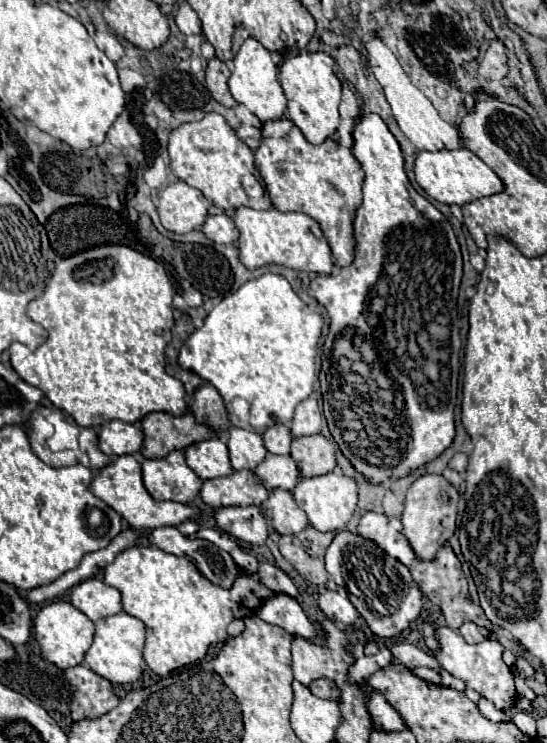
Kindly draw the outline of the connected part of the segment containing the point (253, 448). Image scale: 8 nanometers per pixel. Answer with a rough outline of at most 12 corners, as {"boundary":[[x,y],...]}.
{"boundary":[[230,427],[234,471],[254,469],[268,453],[258,433]]}

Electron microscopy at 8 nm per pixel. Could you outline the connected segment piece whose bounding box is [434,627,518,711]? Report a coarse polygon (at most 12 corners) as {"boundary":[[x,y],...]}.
{"boundary":[[436,629],[436,661],[510,711],[518,699],[504,647],[490,637],[470,645]]}

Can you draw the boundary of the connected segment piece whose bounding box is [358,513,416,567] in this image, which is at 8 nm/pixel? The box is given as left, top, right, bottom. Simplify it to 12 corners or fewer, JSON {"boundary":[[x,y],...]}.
{"boundary":[[366,513],[358,535],[374,541],[406,567],[416,561],[402,523]]}

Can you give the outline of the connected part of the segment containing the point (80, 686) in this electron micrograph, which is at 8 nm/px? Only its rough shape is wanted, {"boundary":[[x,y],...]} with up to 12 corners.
{"boundary":[[84,665],[64,671],[74,687],[72,719],[118,705],[112,683]]}

